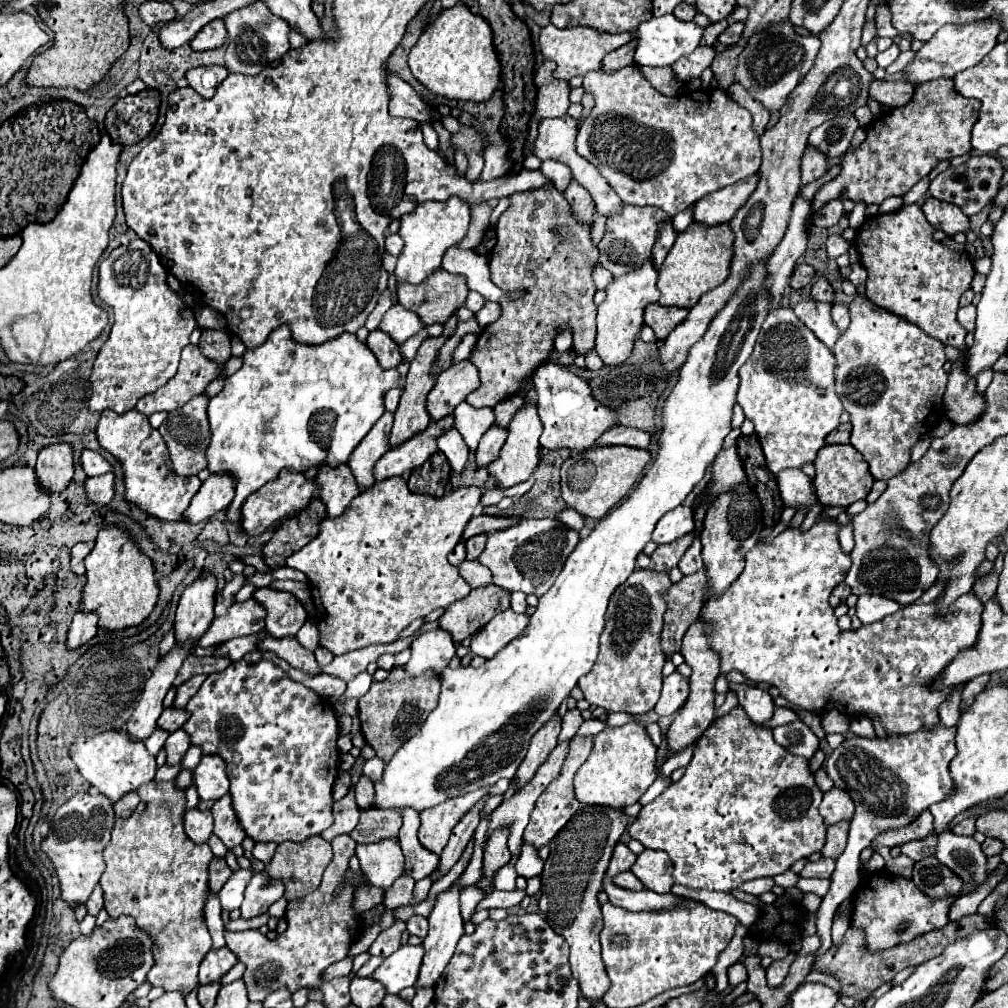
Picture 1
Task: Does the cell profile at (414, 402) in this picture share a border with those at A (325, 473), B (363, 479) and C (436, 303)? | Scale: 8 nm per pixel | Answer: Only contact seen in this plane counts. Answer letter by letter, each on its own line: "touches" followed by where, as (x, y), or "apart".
A: apart
B: touches (390, 430)
C: touches (449, 316)

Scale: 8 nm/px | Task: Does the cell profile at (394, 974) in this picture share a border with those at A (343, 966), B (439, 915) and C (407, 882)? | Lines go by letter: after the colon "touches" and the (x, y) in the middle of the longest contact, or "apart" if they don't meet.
A: apart
B: touches (419, 965)
C: apart

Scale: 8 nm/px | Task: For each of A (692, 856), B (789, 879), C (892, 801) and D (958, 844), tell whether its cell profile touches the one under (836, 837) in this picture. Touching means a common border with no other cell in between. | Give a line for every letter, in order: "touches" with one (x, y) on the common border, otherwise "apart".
A: touches (824, 840)
B: apart
C: touches (846, 840)
D: apart

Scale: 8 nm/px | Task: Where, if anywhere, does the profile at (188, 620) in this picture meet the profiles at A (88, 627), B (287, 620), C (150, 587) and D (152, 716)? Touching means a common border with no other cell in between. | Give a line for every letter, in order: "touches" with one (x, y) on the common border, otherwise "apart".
A: apart
B: apart
C: apart
D: touches (184, 645)

